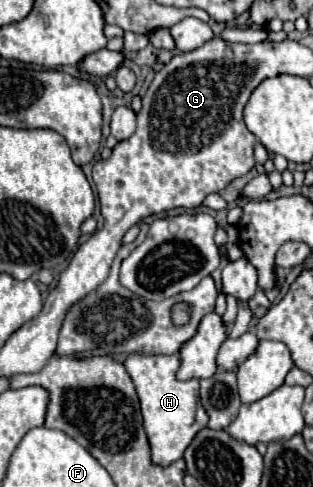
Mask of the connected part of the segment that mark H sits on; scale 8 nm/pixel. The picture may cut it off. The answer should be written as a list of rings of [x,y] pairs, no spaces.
[[[128,354],[124,360],[124,366],[136,386],[138,398],[140,398],[140,410],[144,418],[144,430],[150,442],[152,452],[152,464],[156,466],[168,466],[182,458],[184,450],[188,448],[190,440],[206,428],[206,412],[202,410],[198,402],[198,380],[176,380],[178,370],[178,356],[166,356],[166,354]]]

